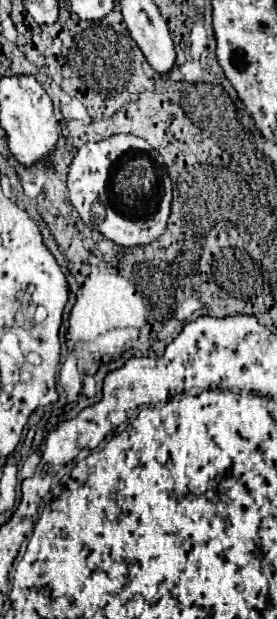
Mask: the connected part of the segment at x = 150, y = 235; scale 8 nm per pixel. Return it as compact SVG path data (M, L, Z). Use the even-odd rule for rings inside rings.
M114 134L100 142L86 142L74 156L68 172L68 192L70 202L82 216L84 224L100 230L108 240L120 246L150 244L156 240L168 222L170 202L172 202L172 182L166 172L164 160L146 140L132 134Z

